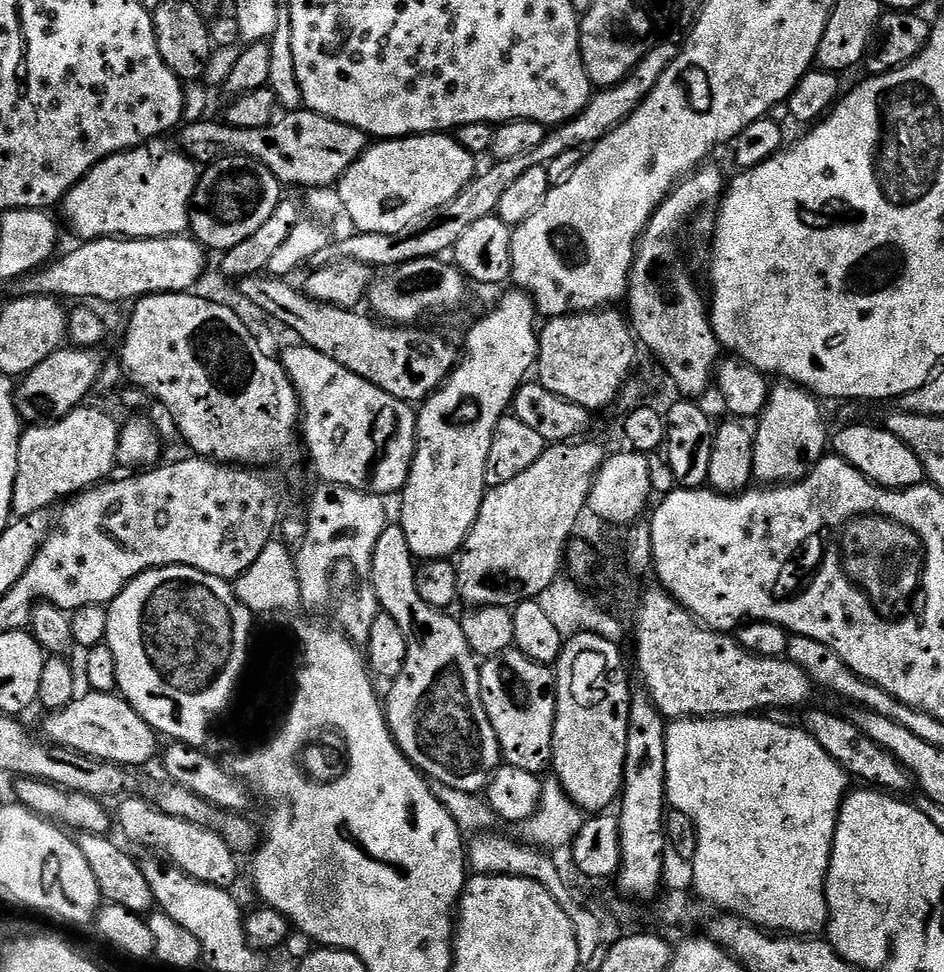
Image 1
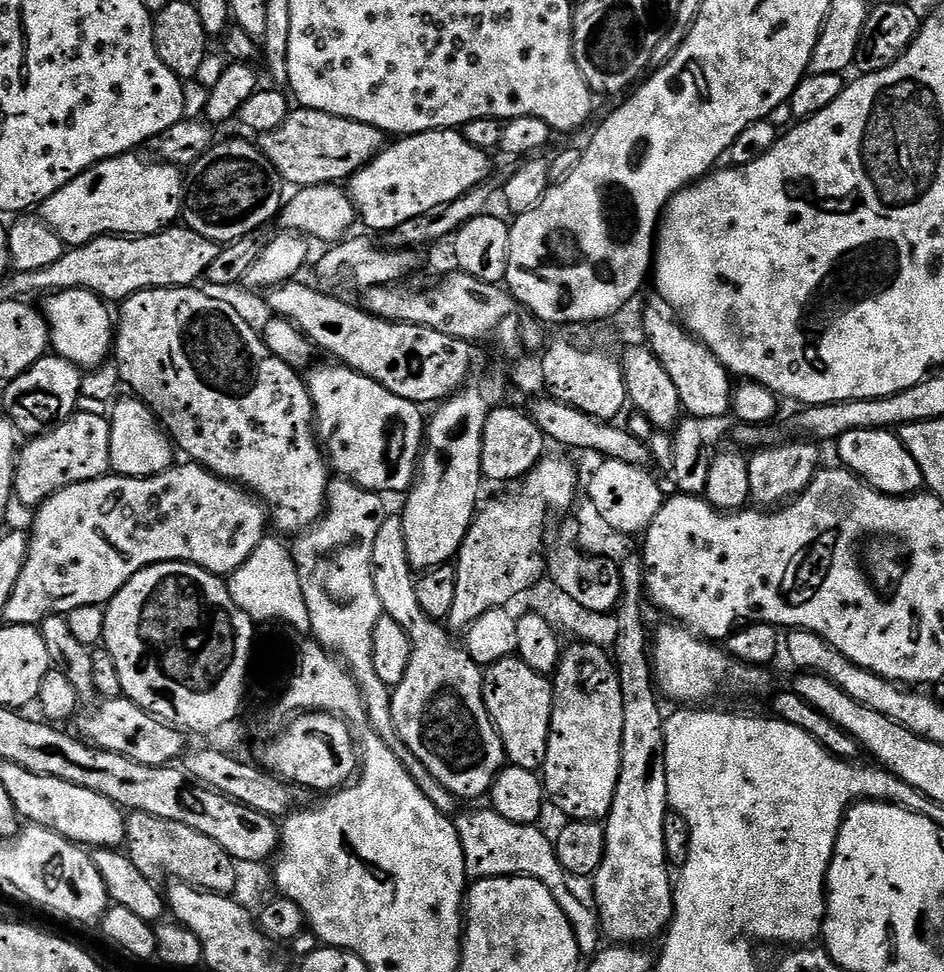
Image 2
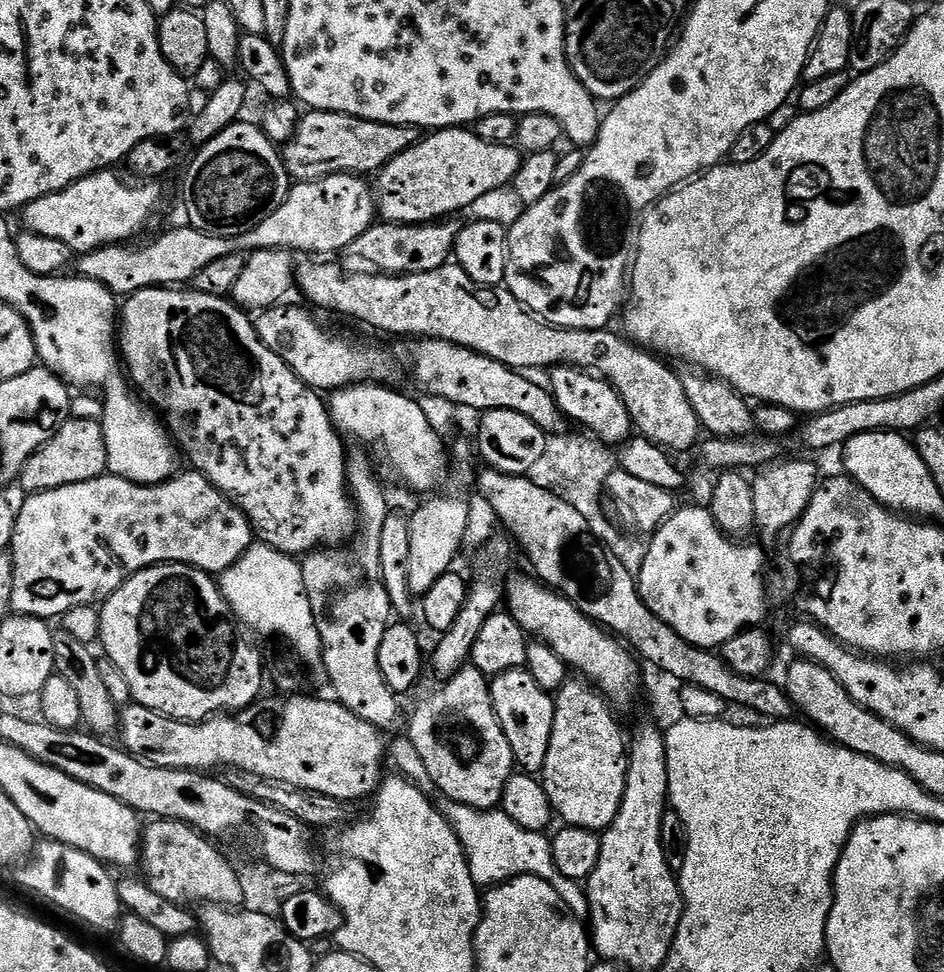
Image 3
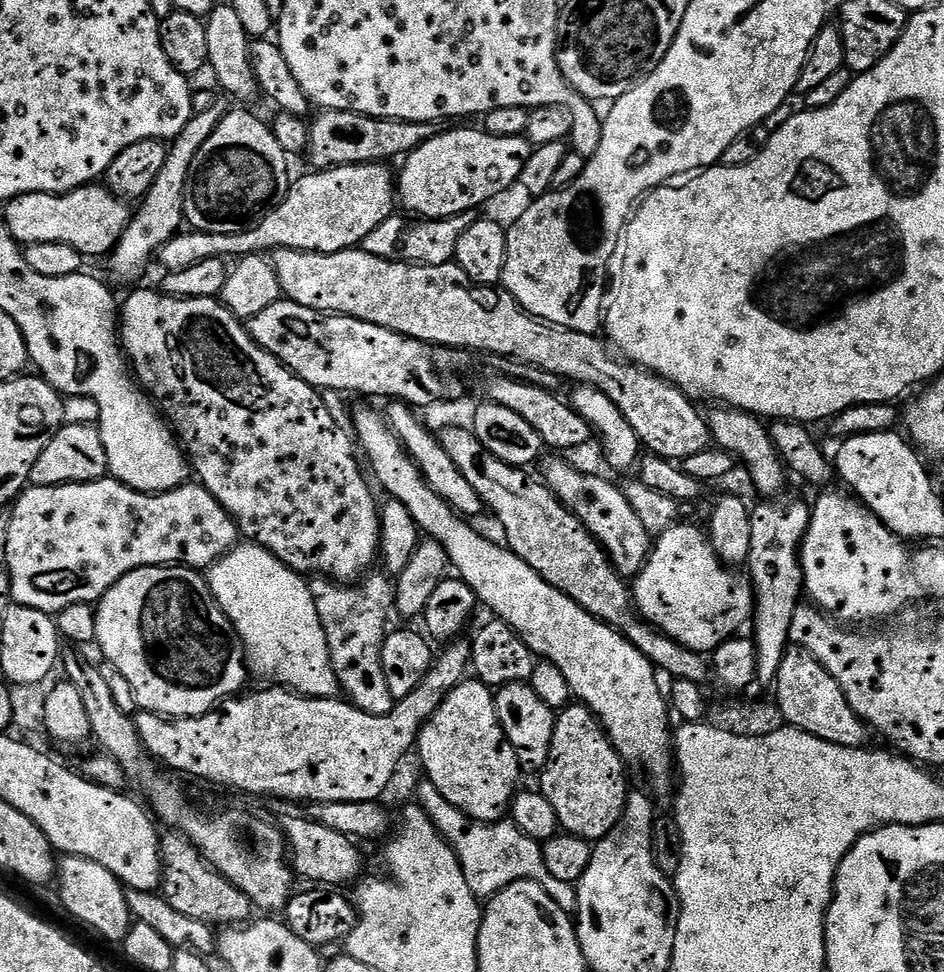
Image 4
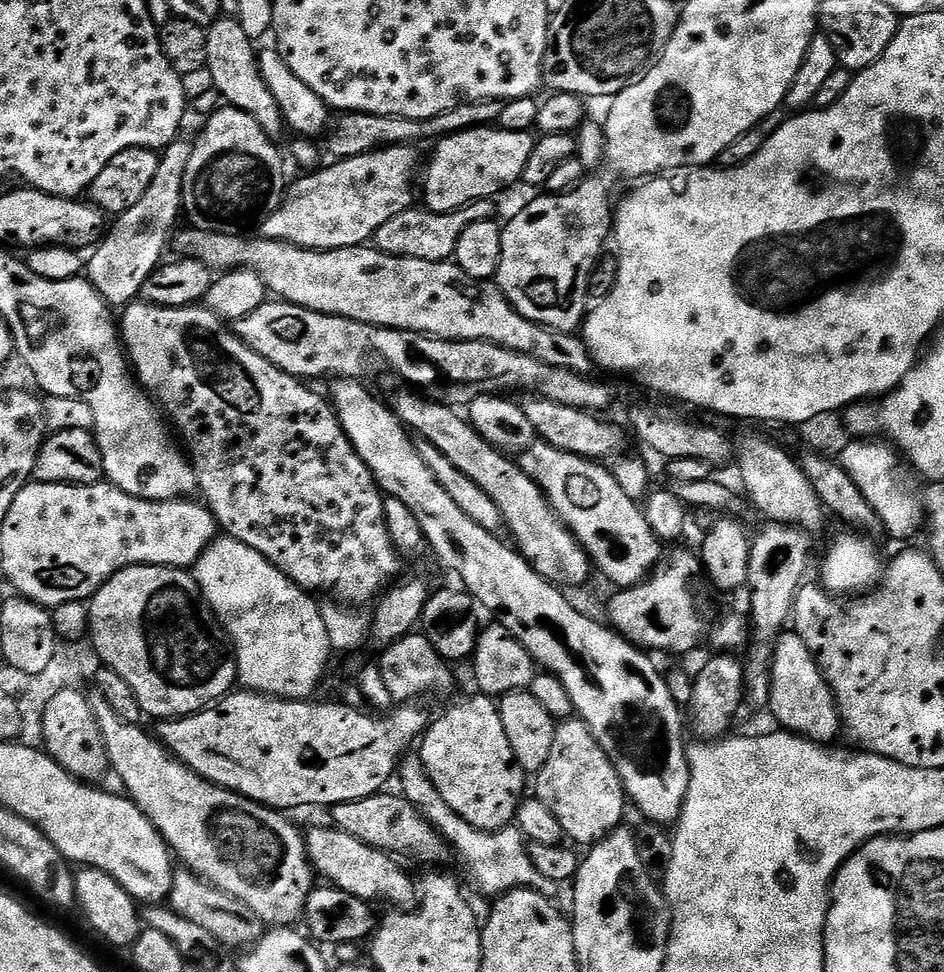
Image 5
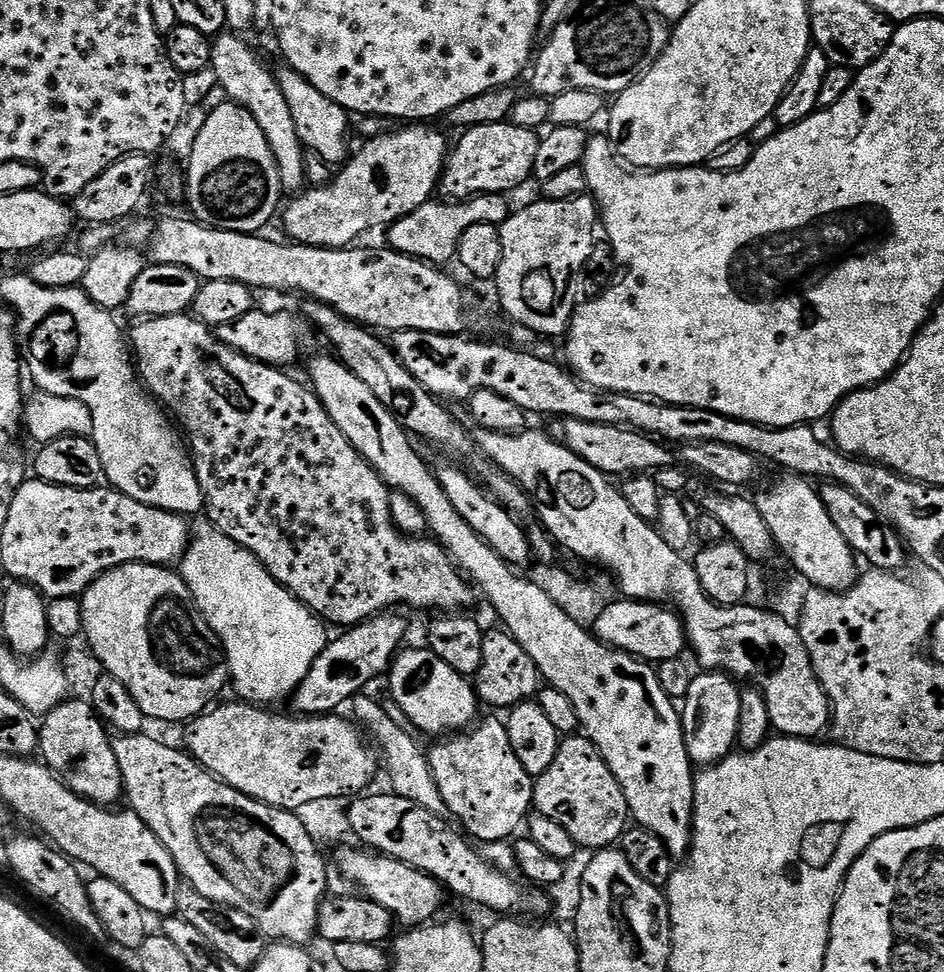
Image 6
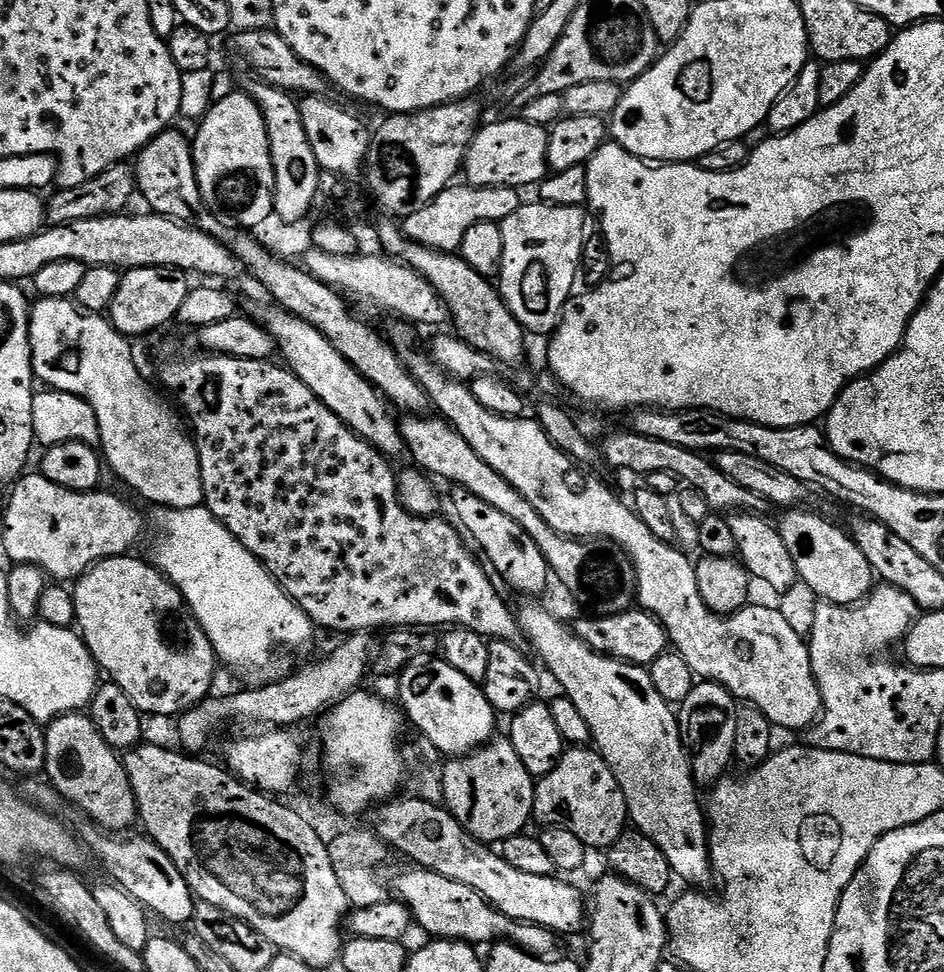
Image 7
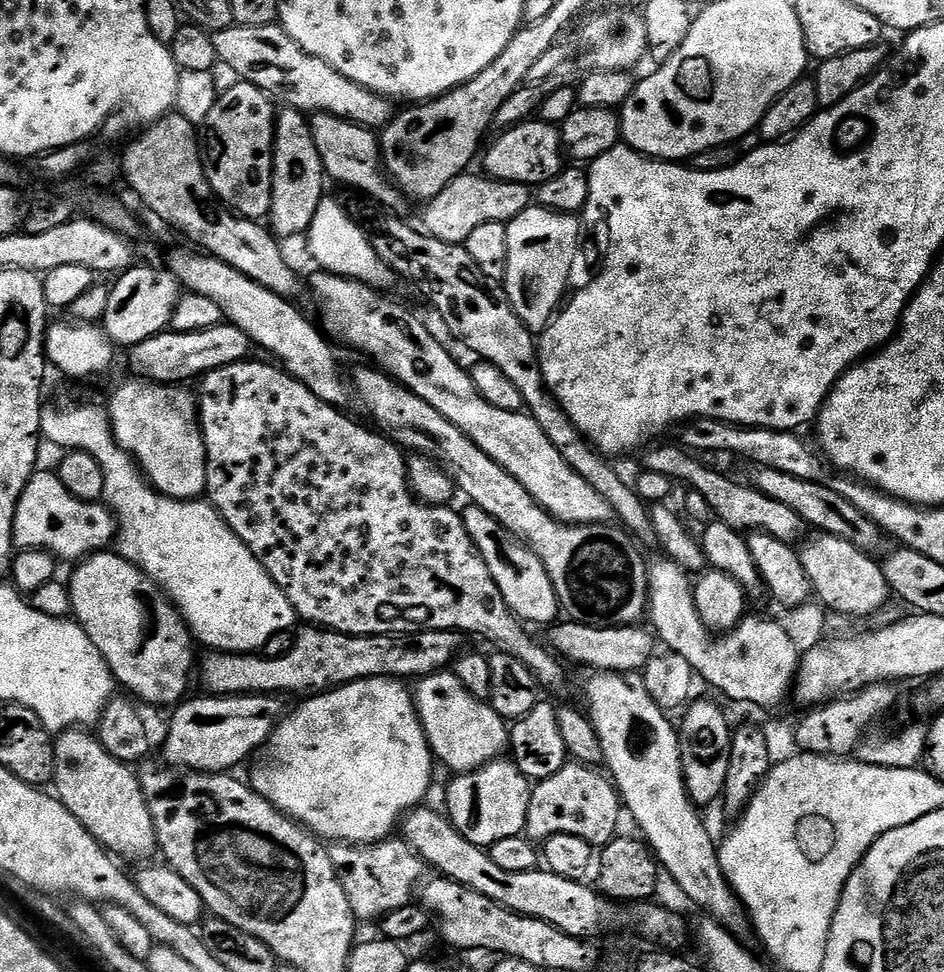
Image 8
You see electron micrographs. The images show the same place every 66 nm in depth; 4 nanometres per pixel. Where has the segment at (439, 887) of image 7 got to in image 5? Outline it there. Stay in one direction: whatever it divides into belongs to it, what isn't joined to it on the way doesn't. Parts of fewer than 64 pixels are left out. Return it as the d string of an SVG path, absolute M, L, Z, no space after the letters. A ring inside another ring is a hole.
M335 826L309 827L306 832L308 856L317 873L325 876L333 888L341 888L346 894L354 894L369 902L385 900L396 910L412 910L422 899L422 888L395 855L370 846Z

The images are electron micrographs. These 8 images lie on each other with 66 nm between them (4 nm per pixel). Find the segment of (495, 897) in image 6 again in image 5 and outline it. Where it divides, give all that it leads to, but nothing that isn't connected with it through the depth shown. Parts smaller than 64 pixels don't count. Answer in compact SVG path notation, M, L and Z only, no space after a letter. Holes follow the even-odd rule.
M377 794L370 798L337 804L330 812L331 823L341 832L400 858L413 856L424 864L432 864L428 866L444 866L448 859L453 859L454 853L448 841L435 825L428 821L411 802L404 799L403 795L388 795Z

